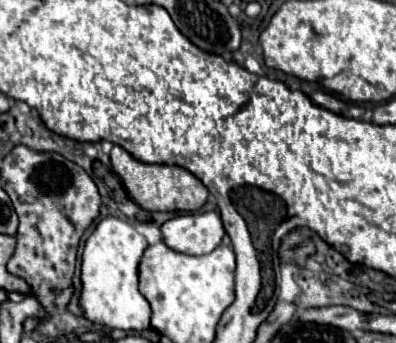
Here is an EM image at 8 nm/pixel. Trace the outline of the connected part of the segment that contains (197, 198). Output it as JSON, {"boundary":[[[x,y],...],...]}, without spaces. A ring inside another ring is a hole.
{"boundary":[[[115,145],[111,149],[111,165],[113,171],[123,181],[129,197],[147,211],[167,211],[167,213],[187,213],[187,211],[199,211],[207,201],[207,187],[187,169],[177,165],[149,165],[133,159],[123,147]]]}

